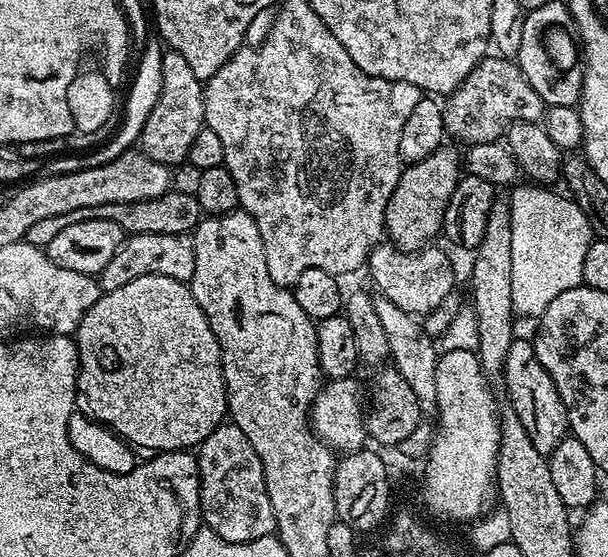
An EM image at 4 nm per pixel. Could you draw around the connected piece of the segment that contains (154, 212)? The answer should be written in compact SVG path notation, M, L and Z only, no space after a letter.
M170 191L159 195L155 199L143 199L131 203L107 203L97 207L79 207L77 211L67 211L65 215L50 215L47 219L34 223L27 231L25 240L30 245L48 247L55 235L60 235L71 223L83 223L87 219L107 219L111 223L119 223L126 234L142 233L143 235L179 235L192 234L193 230L202 221L203 214L199 207L199 199L192 192L177 193Z

